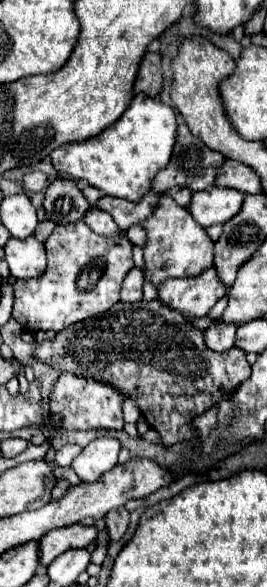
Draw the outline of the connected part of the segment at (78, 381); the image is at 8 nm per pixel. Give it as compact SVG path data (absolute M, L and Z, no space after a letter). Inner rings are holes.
M61 374L57 382L51 386L49 404L51 412L57 412L63 416L61 426L65 430L91 430L91 428L107 428L107 430L121 430L123 428L123 402L127 396L121 396L111 384L101 384L99 380L89 380L83 376L73 374Z

